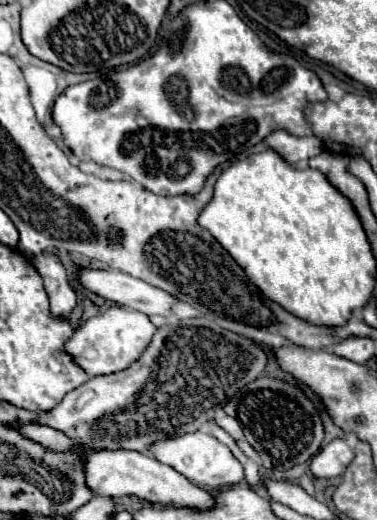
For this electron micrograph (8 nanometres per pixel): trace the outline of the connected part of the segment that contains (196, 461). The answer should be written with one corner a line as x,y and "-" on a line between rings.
204,431
184,433
184,435
164,439
164,441
156,441
154,445
150,445
148,453
154,459
170,465
174,471
182,473
186,479
190,479
196,485
208,485
212,489
222,489
222,487
232,487
244,479
244,469
238,463
238,459
230,453
230,449
224,443
220,443
216,437

